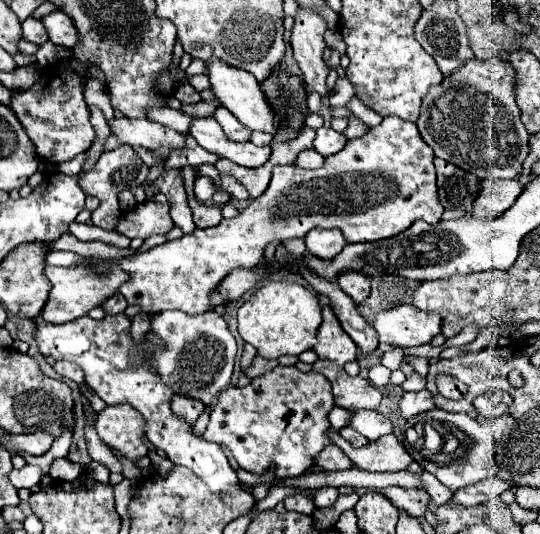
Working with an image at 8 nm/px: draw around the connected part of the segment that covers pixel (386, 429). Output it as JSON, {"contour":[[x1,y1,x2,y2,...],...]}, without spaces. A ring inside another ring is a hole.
{"contour":[[378,410,354,412,354,416,350,420,350,426,354,430,360,430,370,440,376,440,376,438,392,432,392,422,386,416,382,416]]}

